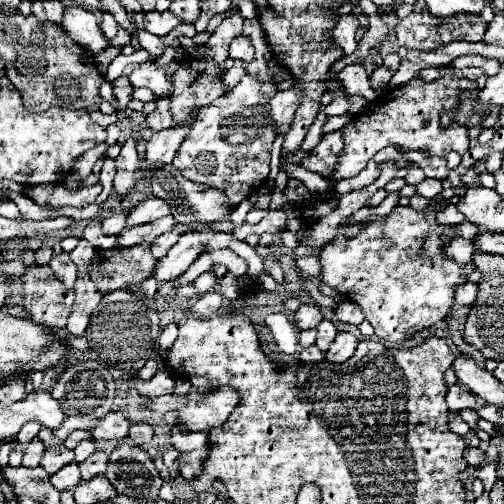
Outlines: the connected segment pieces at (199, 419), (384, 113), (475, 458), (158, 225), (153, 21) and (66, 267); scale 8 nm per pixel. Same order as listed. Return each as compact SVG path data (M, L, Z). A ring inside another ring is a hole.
M218 388L202 398L176 398L174 394L164 396L142 396L140 406L144 410L166 414L168 410L178 410L178 420L186 424L190 432L210 430L214 426L222 426L226 418L238 404L238 392L234 388Z
M438 67L443 76L436 82L422 82L412 78L408 84L398 86L384 96L380 96L372 106L366 106L360 110L354 120L346 126L346 152L342 152L342 164L338 164L338 172L334 172L334 180L352 178L356 176L366 164L372 160L372 156L382 150L384 146L402 146L408 150L428 150L430 156L446 156L448 152L458 152L460 156L468 150L468 128L460 124L450 124L450 128L442 128L438 122L438 116L442 108L454 108L458 100L460 90L479 88L476 81L465 78L454 78L452 67Z
M466 448L464 450L464 460L470 464L470 466L480 466L484 462L486 454L480 450L480 448Z
M164 216L160 220L154 220L154 222L148 222L148 224L140 224L140 226L130 226L130 228L124 228L118 236L116 236L116 250L120 248L128 248L128 246L134 246L134 244L152 244L156 240L156 236L168 232L172 226L174 226L174 216Z
M168 10L162 12L162 14L160 12L142 12L142 16L144 16L146 30L152 32L152 34L158 34L158 36L168 34L174 26L180 24L180 20L174 18Z
M62 252L62 254L58 254L58 256L52 256L50 268L52 268L52 272L56 274L56 278L64 282L66 288L72 288L72 286L74 286L74 280L76 280L78 272L76 272L74 262L70 260L70 254Z

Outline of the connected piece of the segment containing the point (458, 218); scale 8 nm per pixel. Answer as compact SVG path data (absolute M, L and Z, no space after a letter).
M448 204L448 206L444 206L442 210L436 212L436 220L438 220L440 224L448 224L448 226L452 226L452 224L460 224L460 222L464 222L464 216L458 212L456 204Z

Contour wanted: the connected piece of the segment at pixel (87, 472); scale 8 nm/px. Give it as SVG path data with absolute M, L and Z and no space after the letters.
M96 450L90 458L80 462L82 480L90 480L96 474L104 474L106 472L106 460L108 460L108 456L102 450Z

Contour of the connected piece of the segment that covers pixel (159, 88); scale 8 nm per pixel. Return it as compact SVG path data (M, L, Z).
M144 62L130 72L130 84L134 88L144 86L154 90L156 96L170 96L172 80L164 76L164 68L156 68L152 62Z

